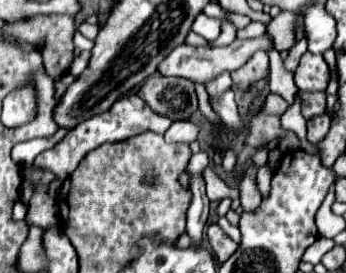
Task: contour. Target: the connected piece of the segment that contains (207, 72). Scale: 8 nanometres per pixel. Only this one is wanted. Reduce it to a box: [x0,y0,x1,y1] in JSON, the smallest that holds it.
[159,36,271,82]

